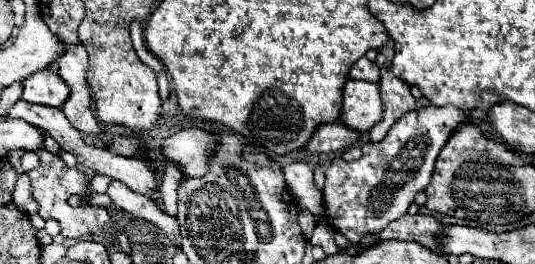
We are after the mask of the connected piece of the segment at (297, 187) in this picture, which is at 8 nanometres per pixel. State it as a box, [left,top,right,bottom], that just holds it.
[284,162,324,222]

